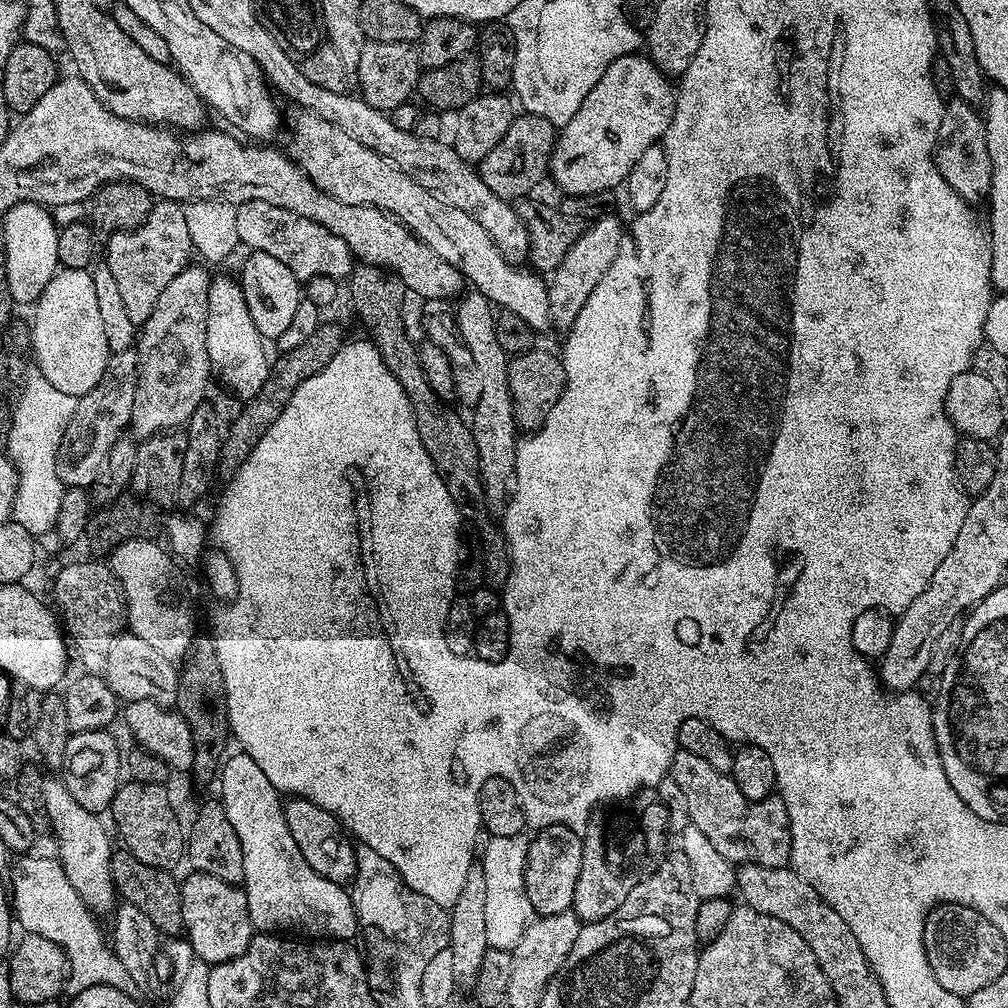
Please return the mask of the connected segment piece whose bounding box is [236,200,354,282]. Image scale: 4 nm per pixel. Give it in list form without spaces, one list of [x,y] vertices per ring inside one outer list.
[[[251,200],[239,205],[238,238],[245,249],[254,252],[265,252],[278,262],[283,262],[288,269],[302,282],[313,280],[316,276],[333,278],[351,277],[354,257],[346,242],[338,234],[326,230],[326,226],[318,226],[318,222],[310,222],[310,218],[302,218],[302,214],[294,214],[290,210],[282,210],[282,206],[270,206],[270,202]]]

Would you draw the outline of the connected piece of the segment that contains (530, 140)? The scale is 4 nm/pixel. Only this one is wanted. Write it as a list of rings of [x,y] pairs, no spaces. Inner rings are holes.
[[[517,115],[510,130],[506,130],[502,142],[498,142],[498,146],[494,146],[494,150],[490,150],[486,158],[478,161],[482,182],[486,182],[486,186],[490,186],[494,194],[498,194],[498,198],[509,202],[531,197],[535,193],[532,191],[549,175],[557,135],[557,125],[546,122],[546,118]]]

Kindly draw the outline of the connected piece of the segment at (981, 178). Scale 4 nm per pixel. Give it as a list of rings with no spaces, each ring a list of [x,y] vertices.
[[[959,98],[949,99],[944,106],[942,126],[936,139],[936,165],[950,186],[969,206],[987,201],[990,190],[990,150],[986,150],[986,126],[983,115],[973,105]]]

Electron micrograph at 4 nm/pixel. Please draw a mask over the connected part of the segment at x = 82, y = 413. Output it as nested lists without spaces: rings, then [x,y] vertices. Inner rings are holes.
[[[135,347],[111,353],[102,382],[98,382],[90,394],[77,399],[74,418],[70,418],[70,426],[66,426],[56,455],[56,469],[65,486],[88,490],[98,478],[106,462],[106,454],[110,454],[110,446],[114,446],[114,442],[120,440],[131,425],[139,369],[140,360]]]

